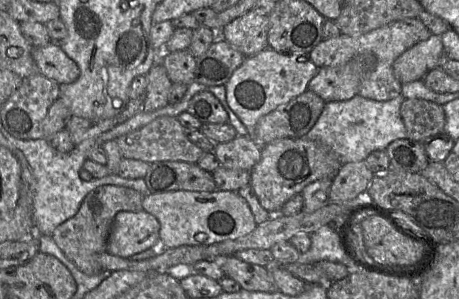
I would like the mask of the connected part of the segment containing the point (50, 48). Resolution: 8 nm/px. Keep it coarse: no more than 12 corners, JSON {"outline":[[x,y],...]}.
{"outline":[[57,42],[34,47],[38,72],[59,85],[80,75]]}

